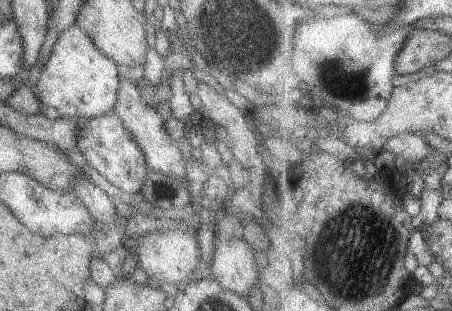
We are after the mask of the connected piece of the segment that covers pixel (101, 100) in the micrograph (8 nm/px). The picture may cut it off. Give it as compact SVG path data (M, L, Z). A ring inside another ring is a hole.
M71 24L58 33L49 57L39 71L35 95L45 108L53 107L60 117L77 121L100 116L112 109L119 84L115 64L97 49L86 33Z

